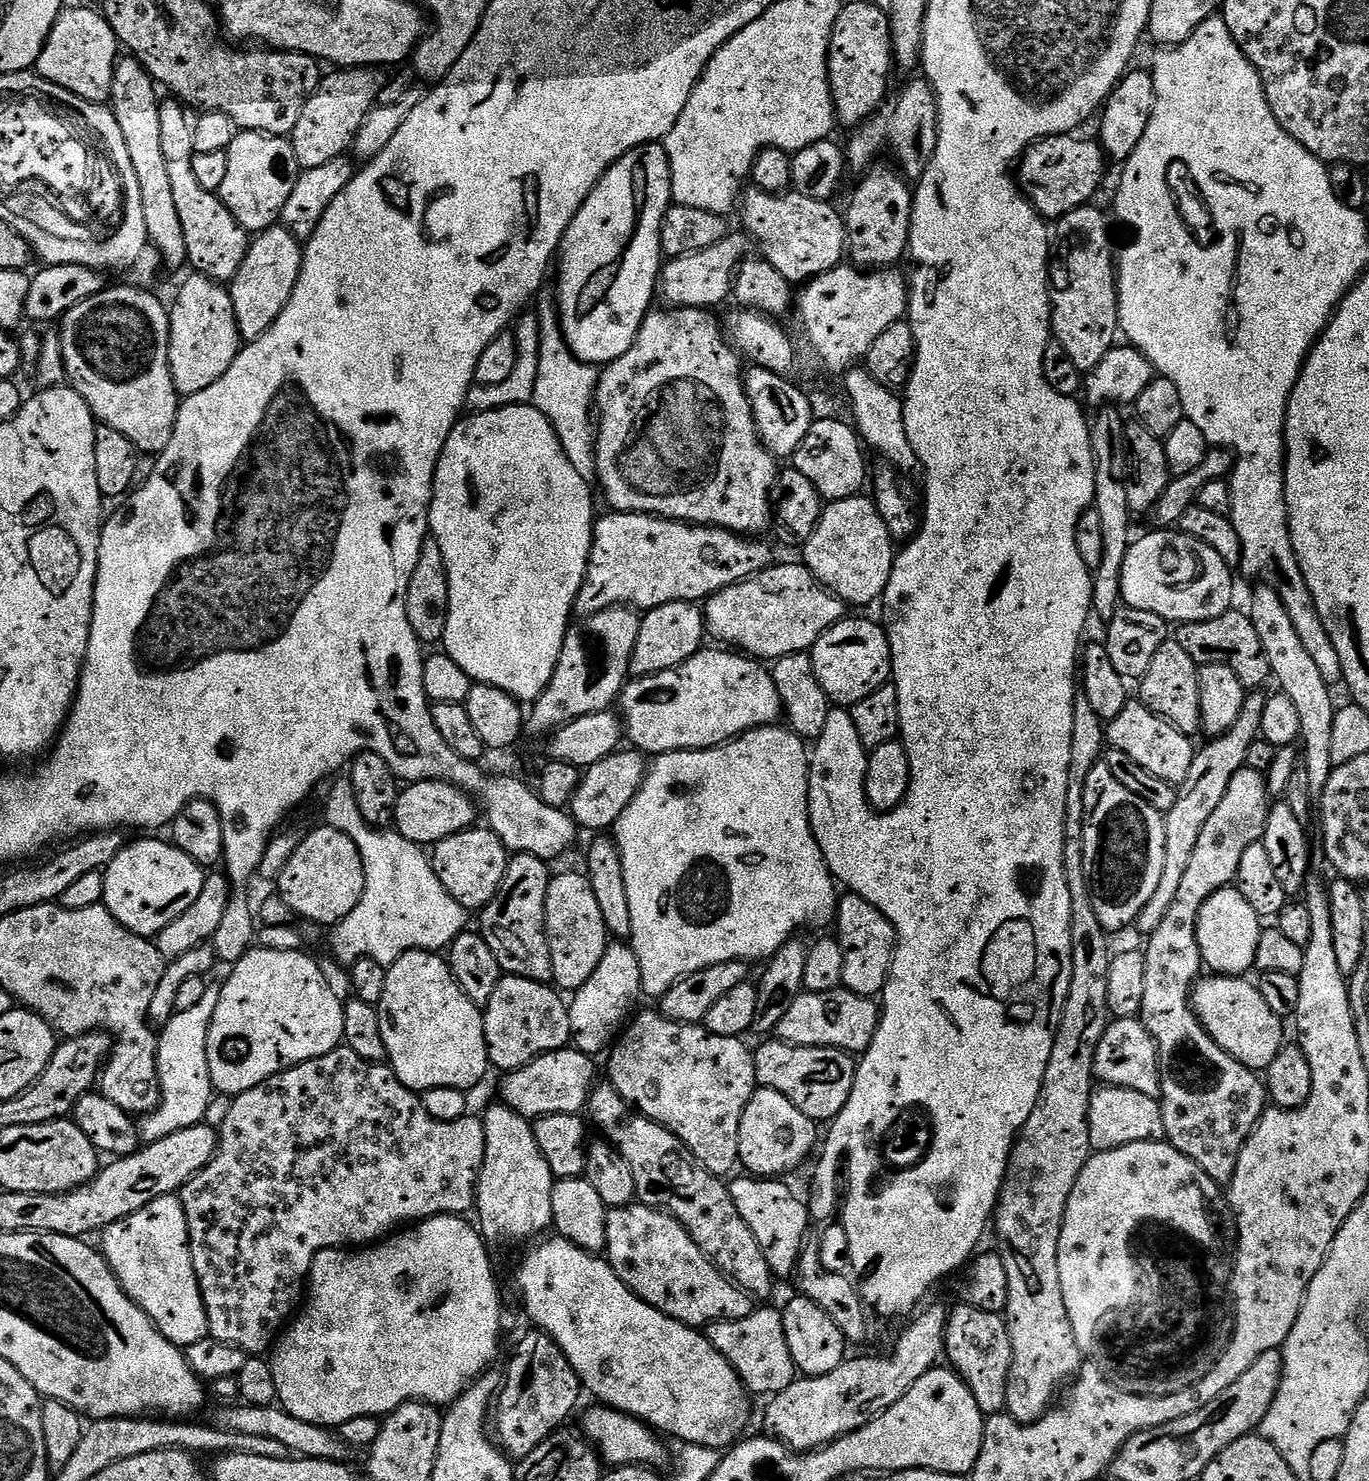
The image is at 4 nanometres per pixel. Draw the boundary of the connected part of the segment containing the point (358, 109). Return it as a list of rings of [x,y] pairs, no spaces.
[[[371,67],[345,68],[332,70],[325,75],[320,84],[310,94],[306,106],[302,106],[302,115],[298,118],[298,126],[294,126],[290,137],[294,146],[294,158],[298,158],[301,169],[322,166],[334,158],[345,155],[356,141],[362,122],[366,122],[366,114],[370,114],[376,104],[376,94],[382,84]]]

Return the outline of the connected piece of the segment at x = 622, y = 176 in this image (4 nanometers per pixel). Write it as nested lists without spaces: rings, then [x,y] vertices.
[[[663,143],[643,144],[634,150],[630,150],[622,158],[618,158],[618,162],[614,162],[609,166],[606,174],[594,186],[594,190],[590,190],[586,202],[582,202],[582,206],[578,210],[574,222],[570,222],[570,226],[566,230],[566,234],[560,243],[558,253],[558,268],[560,264],[560,273],[556,276],[554,299],[558,309],[560,331],[564,333],[564,338],[568,341],[568,349],[570,349],[573,356],[578,357],[582,362],[597,366],[607,366],[614,363],[618,358],[622,358],[622,354],[626,354],[626,350],[630,350],[630,346],[634,346],[636,336],[640,333],[642,322],[653,307],[652,296],[654,300],[658,292],[658,281],[662,267],[660,231],[662,230],[664,215],[667,214],[672,203],[672,175],[670,174],[670,162],[668,161],[668,155],[666,154]]]

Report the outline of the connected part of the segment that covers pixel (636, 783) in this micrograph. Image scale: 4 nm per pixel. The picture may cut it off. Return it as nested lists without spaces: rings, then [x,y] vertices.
[[[617,750],[602,758],[602,762],[594,762],[594,766],[583,769],[580,785],[570,805],[570,815],[581,829],[589,828],[592,834],[611,829],[618,822],[622,810],[630,806],[634,794],[638,794],[646,775],[646,760],[635,750],[624,751]]]

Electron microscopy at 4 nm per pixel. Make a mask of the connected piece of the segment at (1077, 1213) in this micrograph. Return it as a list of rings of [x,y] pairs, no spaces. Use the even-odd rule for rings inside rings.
[[[1134,1142],[1118,1150],[1089,1156],[1086,1166],[1082,1166],[1082,1174],[1078,1174],[1078,1182],[1074,1182],[1074,1190],[1070,1190],[1070,1202],[1066,1202],[1062,1234],[1058,1238],[1058,1278],[1062,1282],[1066,1314],[1070,1314],[1070,1326],[1074,1326],[1074,1338],[1080,1348],[1088,1348],[1088,1344],[1092,1344],[1092,1328],[1096,1320],[1100,1320],[1108,1308],[1116,1308],[1116,1304],[1124,1304],[1124,1300],[1132,1296],[1128,1232],[1132,1232],[1132,1224],[1136,1224],[1136,1220],[1144,1220],[1148,1216],[1156,1216],[1156,1220],[1172,1220],[1172,1224],[1184,1228],[1184,1232],[1196,1236],[1196,1240],[1212,1244],[1218,1232],[1208,1221],[1208,1204],[1204,1201],[1200,1180],[1202,1174],[1198,1166],[1167,1142]]]

